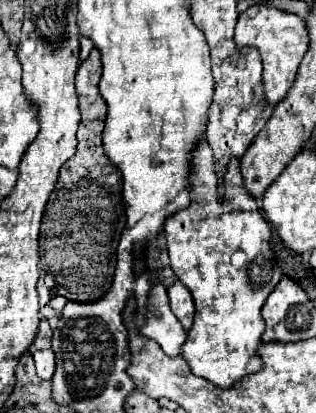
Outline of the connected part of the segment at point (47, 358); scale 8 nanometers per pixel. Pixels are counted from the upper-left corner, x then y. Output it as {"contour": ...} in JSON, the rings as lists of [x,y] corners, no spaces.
{"contour":[[[35,350],[33,352],[33,360],[37,366],[37,374],[43,380],[51,380],[53,370],[55,370],[55,356],[53,350]]]}

